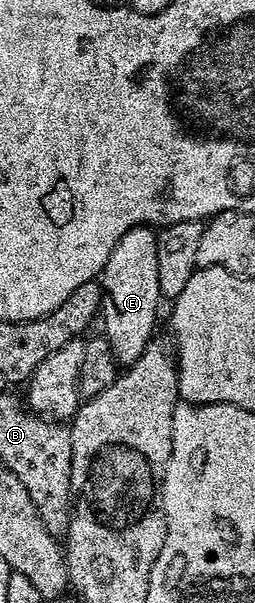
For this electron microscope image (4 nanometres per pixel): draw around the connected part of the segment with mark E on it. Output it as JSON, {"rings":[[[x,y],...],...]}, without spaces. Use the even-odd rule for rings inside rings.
{"rings":[[[143,225],[127,231],[127,235],[115,243],[115,251],[111,251],[107,259],[99,284],[103,290],[103,335],[111,343],[118,366],[128,367],[143,355],[147,343],[158,332],[157,308],[163,304],[163,298],[159,287],[157,233]]]}

